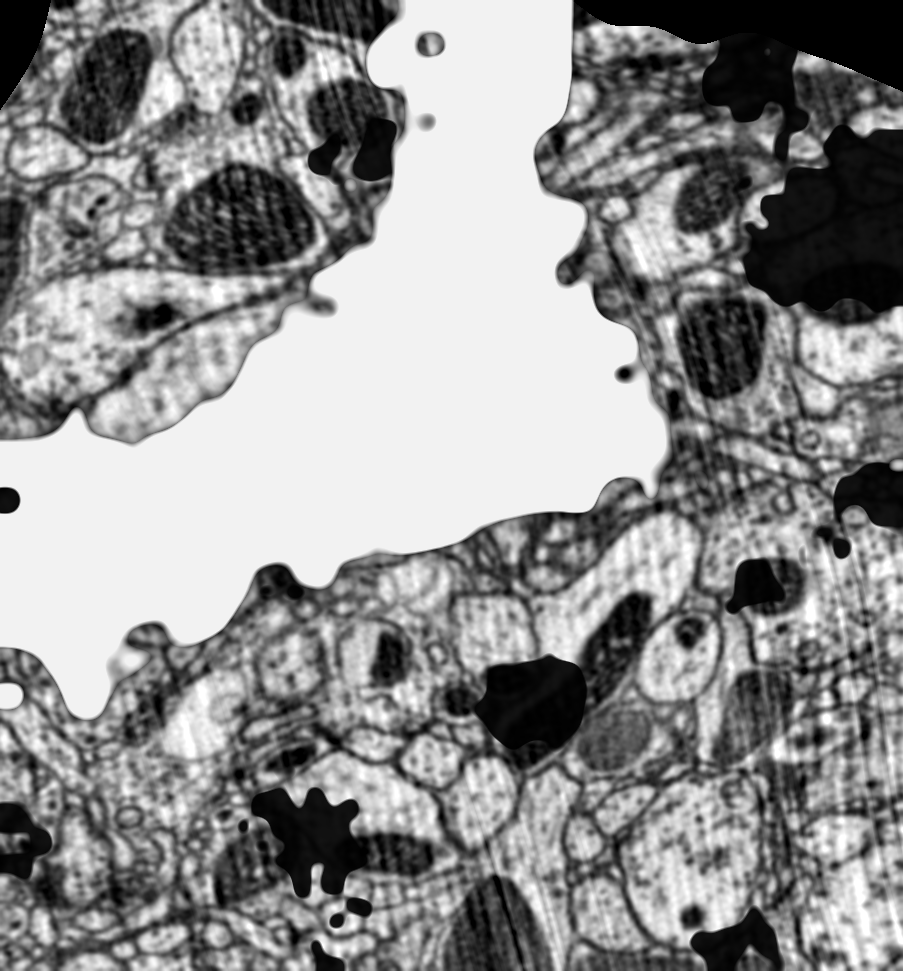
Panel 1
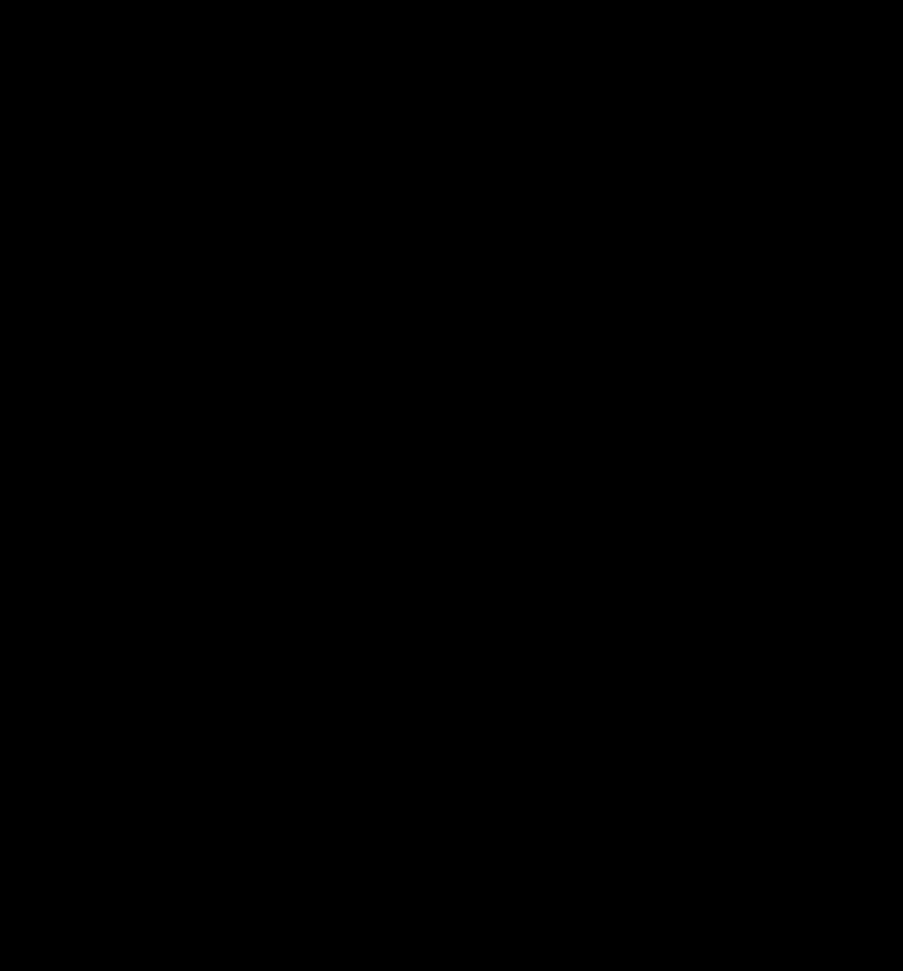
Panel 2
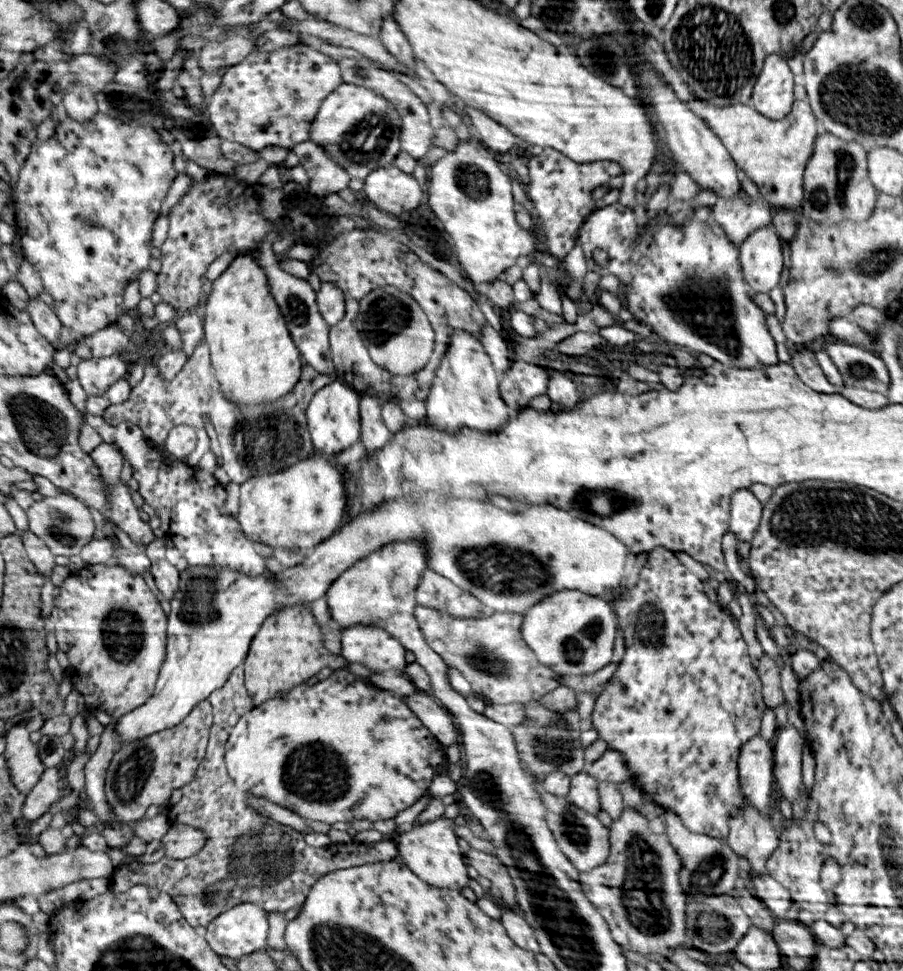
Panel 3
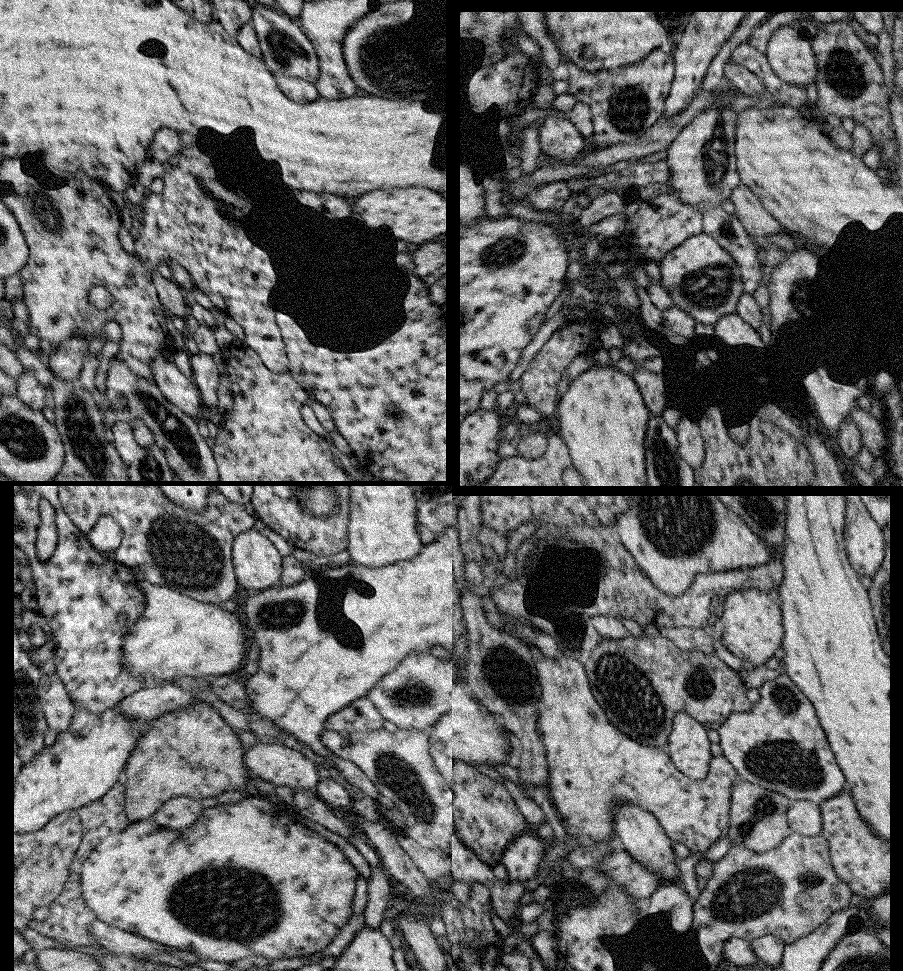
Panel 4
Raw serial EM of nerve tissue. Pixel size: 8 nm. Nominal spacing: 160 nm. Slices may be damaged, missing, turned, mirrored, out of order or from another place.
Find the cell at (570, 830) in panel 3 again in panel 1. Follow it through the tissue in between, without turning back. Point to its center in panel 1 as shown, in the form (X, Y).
(882, 698)

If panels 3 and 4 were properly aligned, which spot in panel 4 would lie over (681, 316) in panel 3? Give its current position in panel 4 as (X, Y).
(592, 954)

